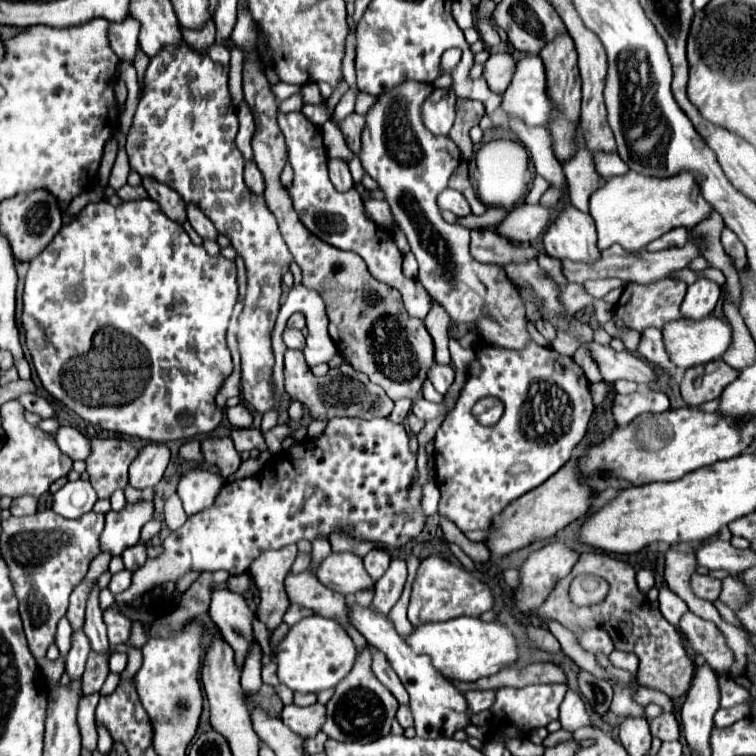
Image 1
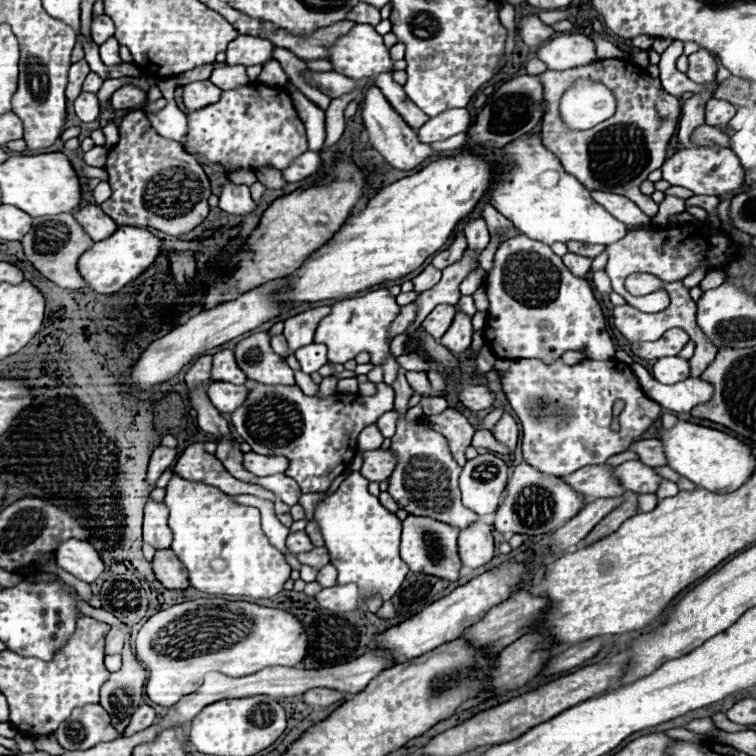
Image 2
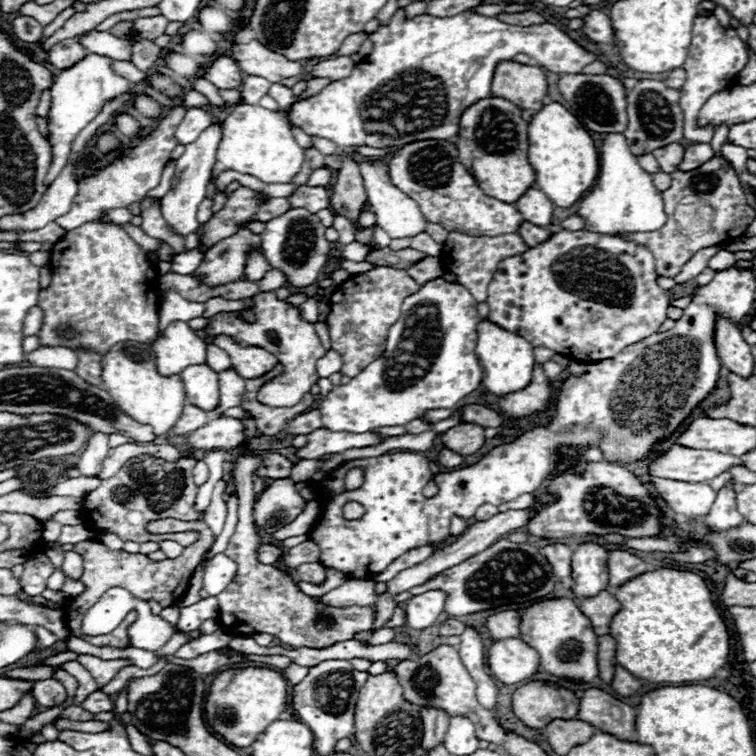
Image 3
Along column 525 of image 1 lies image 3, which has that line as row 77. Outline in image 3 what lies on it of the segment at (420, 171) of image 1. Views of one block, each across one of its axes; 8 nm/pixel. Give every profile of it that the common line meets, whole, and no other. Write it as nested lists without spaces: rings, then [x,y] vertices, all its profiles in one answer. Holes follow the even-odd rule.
[[[334,56],[334,58],[328,58],[320,64],[316,64],[310,70],[310,74],[312,74],[312,78],[328,78],[330,82],[336,82],[336,80],[348,78],[352,68],[354,68],[354,62],[348,56]]]

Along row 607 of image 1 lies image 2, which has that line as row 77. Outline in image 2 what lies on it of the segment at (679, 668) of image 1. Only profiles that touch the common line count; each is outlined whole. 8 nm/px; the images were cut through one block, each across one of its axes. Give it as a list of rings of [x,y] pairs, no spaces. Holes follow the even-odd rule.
[[[616,58],[596,60],[592,64],[562,72],[546,70],[540,76],[540,80],[544,86],[544,100],[548,104],[540,132],[542,144],[550,152],[554,152],[554,156],[562,162],[564,170],[576,176],[588,190],[602,190],[628,196],[642,208],[642,212],[654,218],[658,212],[658,204],[650,196],[642,196],[640,184],[648,178],[652,170],[660,168],[664,162],[668,142],[678,124],[680,100],[664,92],[660,80],[650,78],[636,64]],[[576,78],[602,80],[608,88],[612,88],[618,108],[610,120],[604,120],[590,130],[570,130],[566,128],[566,124],[562,124],[558,108],[560,98]]]

